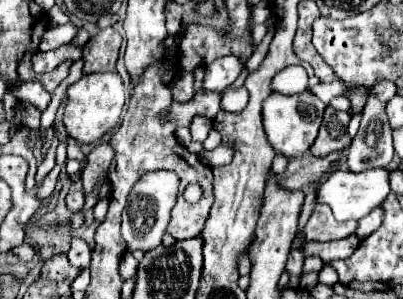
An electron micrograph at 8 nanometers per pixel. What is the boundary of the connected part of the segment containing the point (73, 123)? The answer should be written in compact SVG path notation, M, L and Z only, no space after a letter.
M101 72L101 74L83 76L79 82L75 82L67 90L67 104L65 104L67 134L73 136L79 144L99 142L109 130L117 126L123 102L125 102L125 92L123 92L123 82L117 72Z

